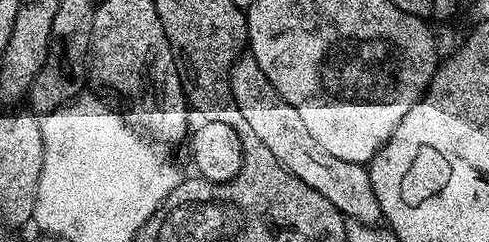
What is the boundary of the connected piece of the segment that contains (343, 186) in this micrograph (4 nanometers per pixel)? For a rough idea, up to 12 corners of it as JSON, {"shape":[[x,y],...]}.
{"shape":[[254,56],[231,67],[237,110],[287,172],[348,221],[383,220],[370,171],[333,158]]}

